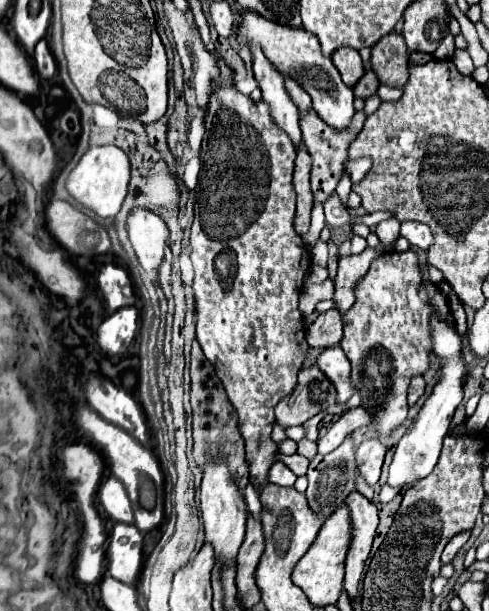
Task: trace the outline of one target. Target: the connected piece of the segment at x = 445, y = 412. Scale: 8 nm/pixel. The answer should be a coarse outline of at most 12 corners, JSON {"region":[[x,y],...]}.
{"region":[[431,321],[441,381],[389,465],[405,487],[437,465],[443,437],[463,399],[461,337]]}

